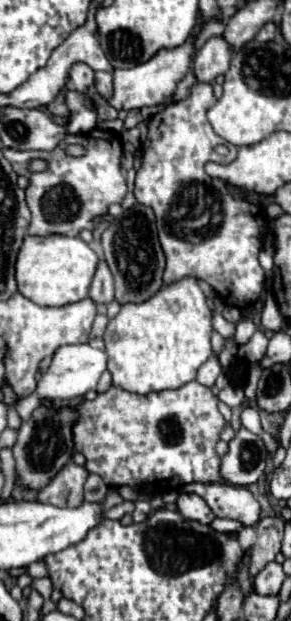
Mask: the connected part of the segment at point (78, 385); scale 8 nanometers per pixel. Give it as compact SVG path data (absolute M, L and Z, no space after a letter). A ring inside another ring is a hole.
M89 343L72 345L72 346L61 346L57 350L57 354L53 356L53 362L49 366L49 370L41 376L39 384L37 384L37 390L19 400L17 402L17 412L21 416L21 420L29 420L29 416L33 414L33 410L41 404L41 400L73 400L73 398L83 398L85 392L97 388L97 382L99 382L99 376L103 374L103 370L107 368L107 354L101 352L101 350L95 350Z

